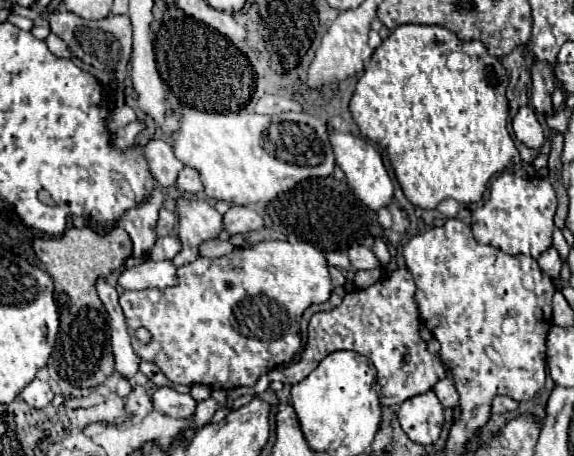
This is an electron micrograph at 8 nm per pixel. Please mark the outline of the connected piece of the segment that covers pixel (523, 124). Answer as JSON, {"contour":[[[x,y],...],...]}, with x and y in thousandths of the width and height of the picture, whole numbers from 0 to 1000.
{"contour":[[[904,235],[901,252],[894,257],[894,292],[901,296],[901,305],[908,314],[915,314],[925,327],[943,327],[949,300],[946,300],[946,283],[943,270],[932,257],[932,243],[925,235]]]}

